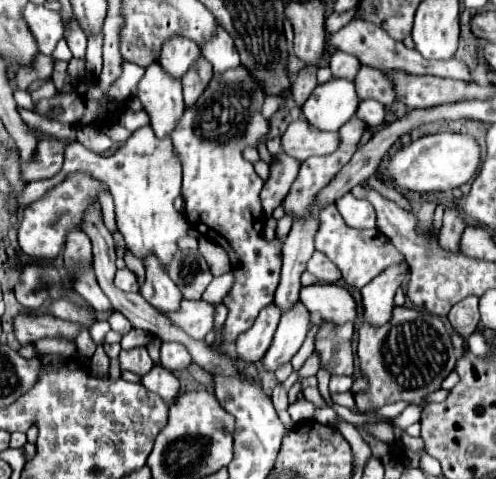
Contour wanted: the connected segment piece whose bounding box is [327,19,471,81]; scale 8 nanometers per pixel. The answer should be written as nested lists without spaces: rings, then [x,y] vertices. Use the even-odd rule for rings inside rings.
[[[353,19],[339,33],[333,33],[327,39],[327,45],[333,49],[339,49],[339,51],[347,51],[347,53],[355,55],[361,61],[361,65],[371,65],[371,67],[377,67],[381,71],[403,71],[403,73],[411,73],[411,75],[437,75],[437,77],[471,81],[471,73],[463,61],[457,61],[457,59],[447,59],[447,61],[423,59],[417,51],[407,49],[403,43],[391,39],[383,29],[371,25],[363,19]]]

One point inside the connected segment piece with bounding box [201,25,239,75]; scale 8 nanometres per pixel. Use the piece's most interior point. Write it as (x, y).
(220, 50)

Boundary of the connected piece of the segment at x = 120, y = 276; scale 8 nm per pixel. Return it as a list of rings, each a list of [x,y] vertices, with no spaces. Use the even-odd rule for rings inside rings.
[[[127,267],[125,269],[119,269],[117,275],[115,275],[115,285],[123,291],[137,291],[139,289],[139,279],[133,271],[129,271]]]

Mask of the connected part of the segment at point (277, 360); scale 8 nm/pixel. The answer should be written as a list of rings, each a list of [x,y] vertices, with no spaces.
[[[297,301],[281,315],[275,339],[263,357],[265,369],[275,371],[279,365],[291,361],[291,357],[303,345],[307,331],[309,331],[309,311],[301,301]]]

